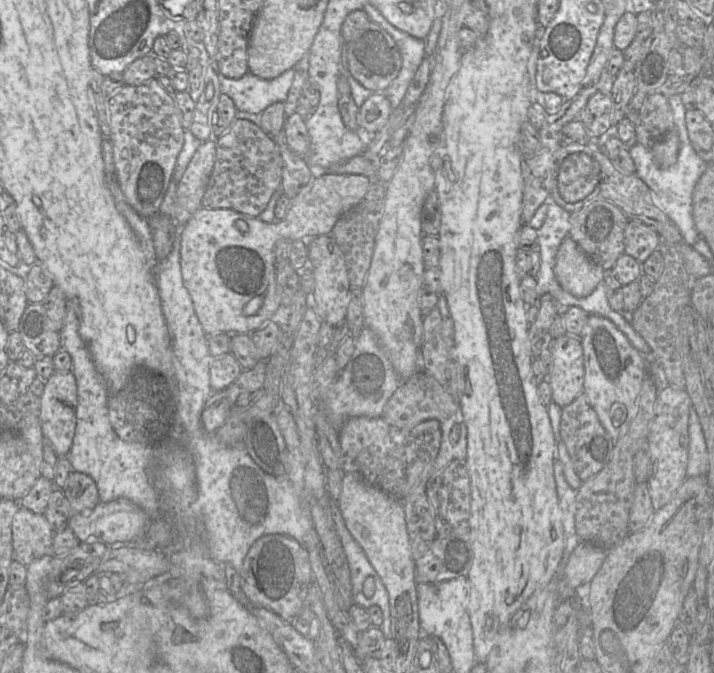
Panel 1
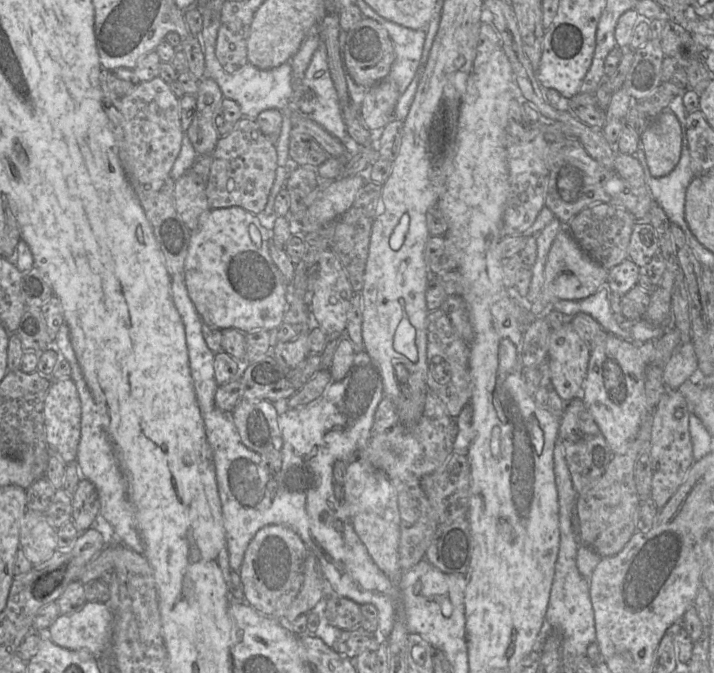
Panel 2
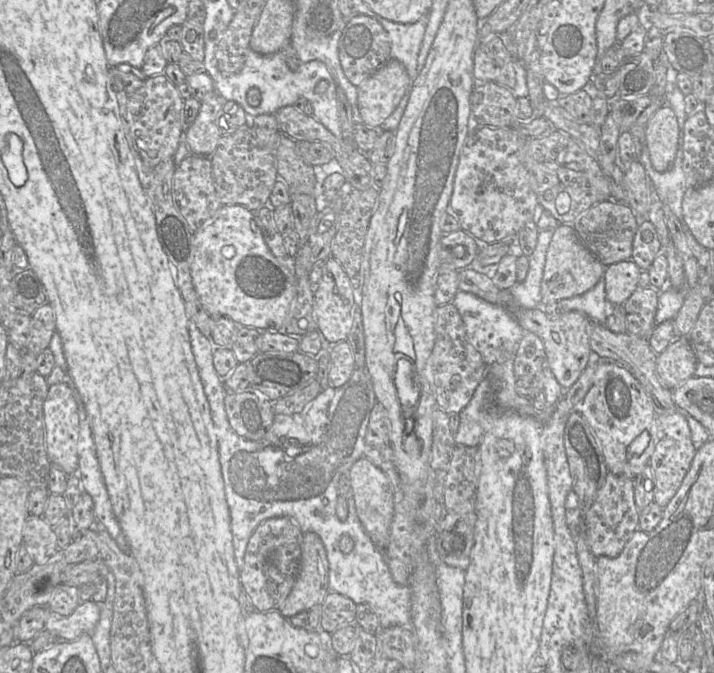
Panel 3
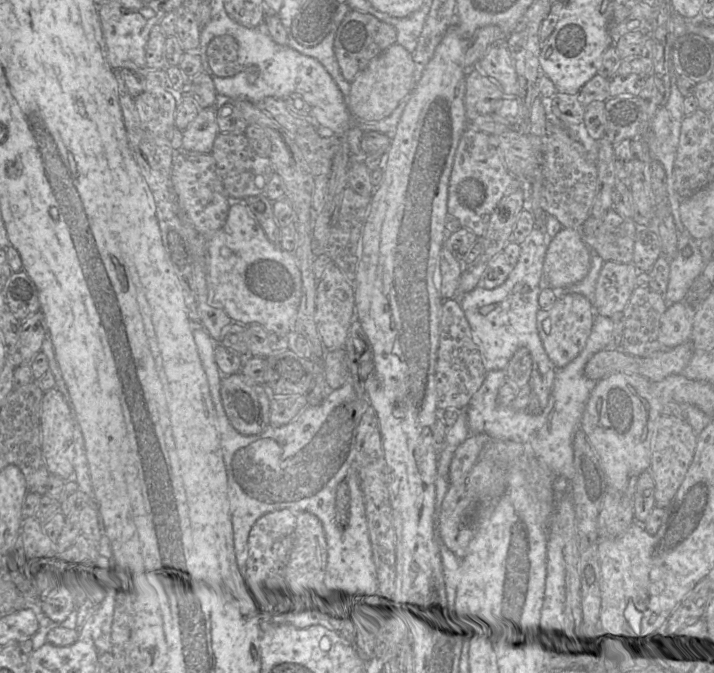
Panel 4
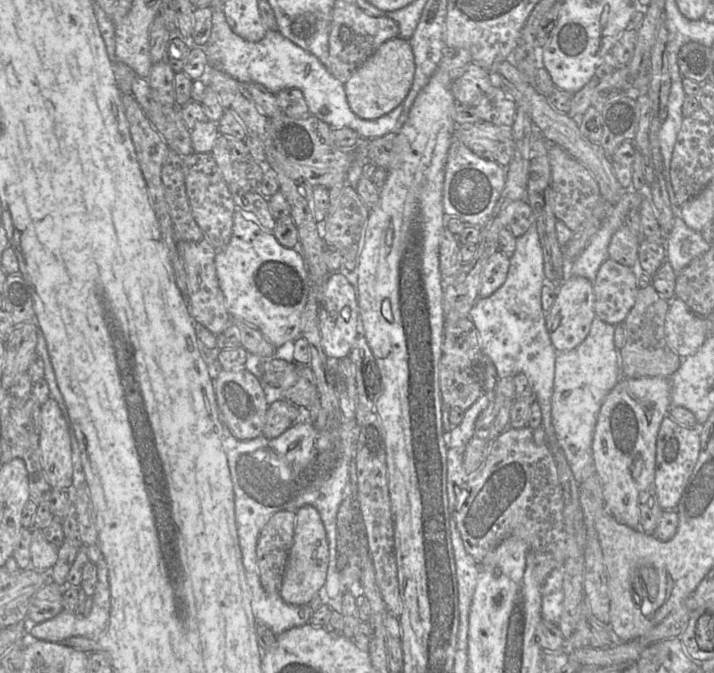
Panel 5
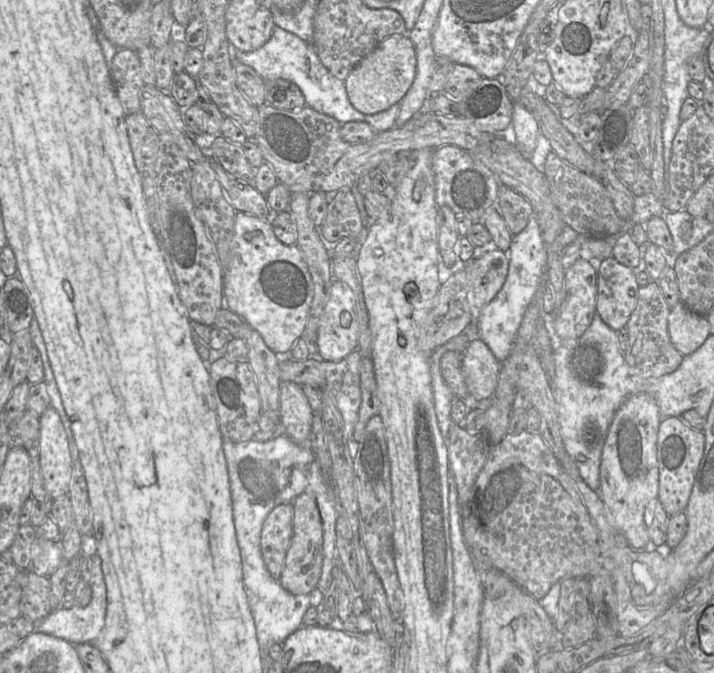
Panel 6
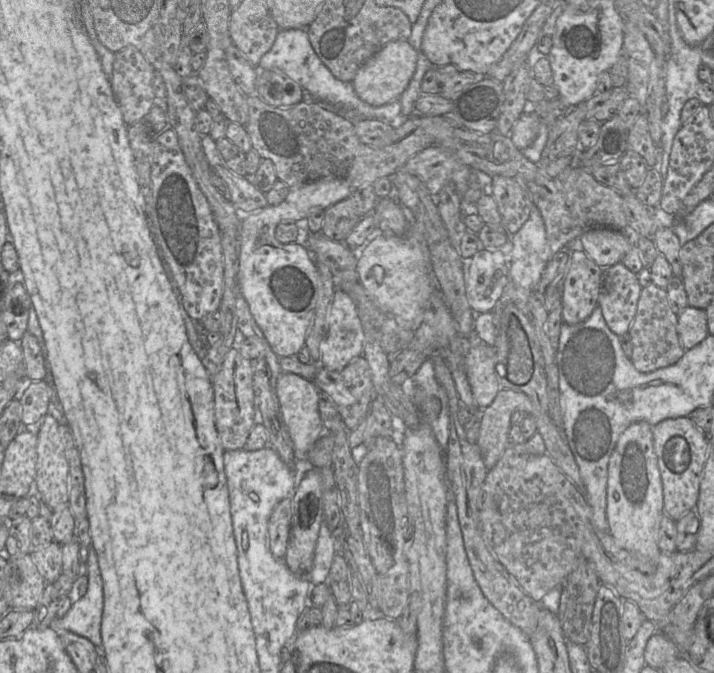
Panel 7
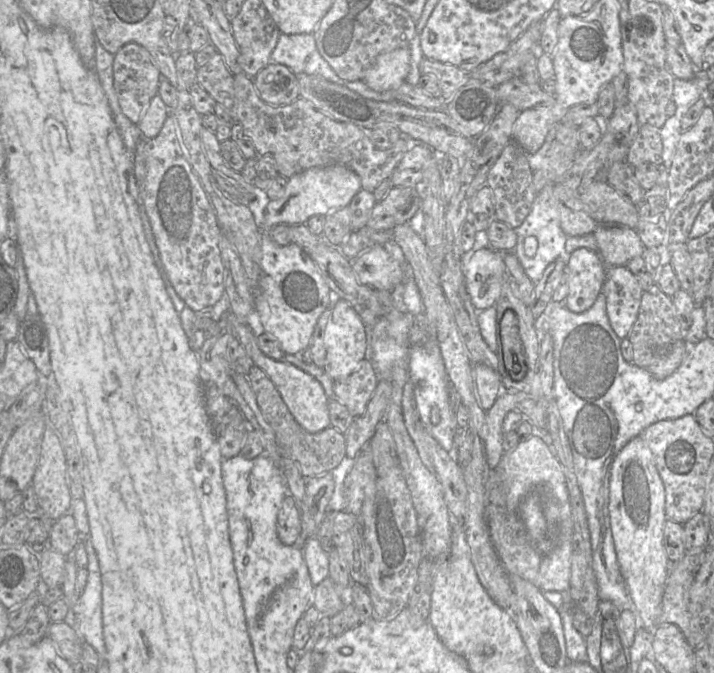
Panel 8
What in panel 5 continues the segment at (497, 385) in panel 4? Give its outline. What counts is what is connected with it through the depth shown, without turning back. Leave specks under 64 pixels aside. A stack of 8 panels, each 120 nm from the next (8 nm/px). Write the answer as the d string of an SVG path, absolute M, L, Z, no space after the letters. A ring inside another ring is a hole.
M596 316L584 341L570 351L559 352L555 362L552 425L578 484L596 473L592 440L598 414L605 397L624 377L614 334L615 326Z

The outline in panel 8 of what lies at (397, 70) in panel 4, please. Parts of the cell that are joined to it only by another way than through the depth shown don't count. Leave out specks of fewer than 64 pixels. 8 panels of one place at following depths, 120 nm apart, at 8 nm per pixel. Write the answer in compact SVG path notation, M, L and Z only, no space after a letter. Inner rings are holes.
M398 48L381 54L363 81L376 92L395 91L406 81L409 71L409 48Z

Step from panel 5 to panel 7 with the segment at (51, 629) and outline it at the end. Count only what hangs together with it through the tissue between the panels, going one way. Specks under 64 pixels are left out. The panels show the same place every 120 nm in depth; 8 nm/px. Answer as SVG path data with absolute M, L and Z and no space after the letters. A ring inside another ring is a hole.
M89 547L88 590L62 618L56 617L52 627L59 632L73 632L90 640L101 653L101 623L104 608L103 580L94 547Z

